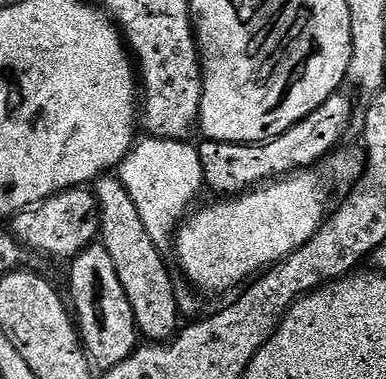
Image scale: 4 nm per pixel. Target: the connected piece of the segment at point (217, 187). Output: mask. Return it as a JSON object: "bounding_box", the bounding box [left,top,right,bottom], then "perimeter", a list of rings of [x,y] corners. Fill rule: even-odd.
{"bounding_box":[198,89,354,196],"perimeter":[[[345,89],[337,90],[320,108],[316,108],[302,122],[288,132],[271,138],[268,142],[216,142],[206,140],[198,146],[202,165],[202,180],[218,196],[245,194],[263,184],[285,178],[299,170],[317,167],[318,162],[329,159],[339,149],[338,141],[346,134],[354,118],[354,98]]]}

